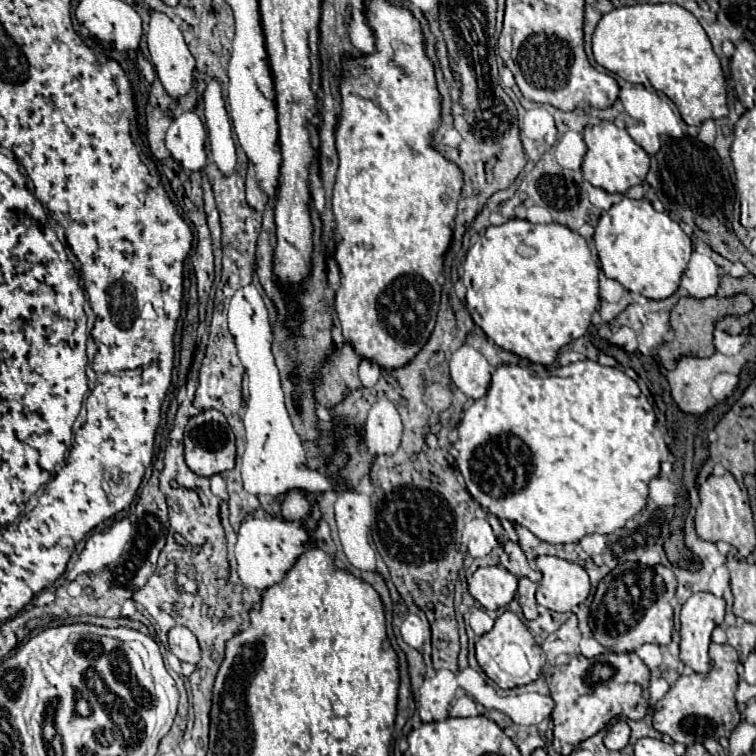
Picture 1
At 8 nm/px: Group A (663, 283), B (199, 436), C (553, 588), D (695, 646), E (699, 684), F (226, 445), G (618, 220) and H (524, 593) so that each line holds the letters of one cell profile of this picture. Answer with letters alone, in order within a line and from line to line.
A G
B F
C
D
E
H

